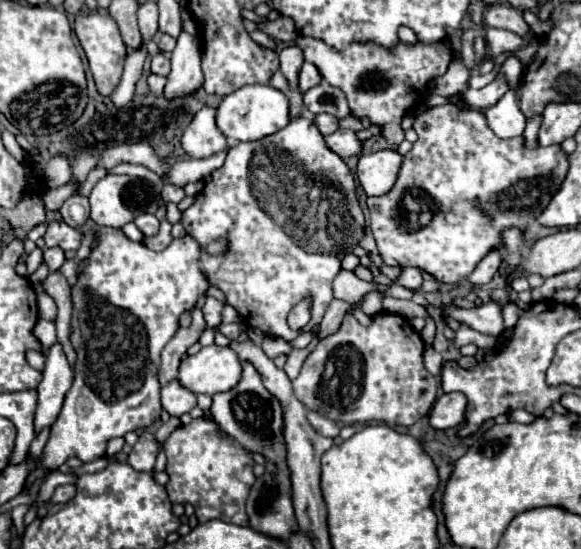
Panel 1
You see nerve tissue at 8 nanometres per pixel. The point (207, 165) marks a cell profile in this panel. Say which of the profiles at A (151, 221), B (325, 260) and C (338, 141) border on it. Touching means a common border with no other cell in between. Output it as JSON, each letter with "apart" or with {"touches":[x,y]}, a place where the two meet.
{"A":"apart","B":{"touches":[223,162]},"C":"apart"}

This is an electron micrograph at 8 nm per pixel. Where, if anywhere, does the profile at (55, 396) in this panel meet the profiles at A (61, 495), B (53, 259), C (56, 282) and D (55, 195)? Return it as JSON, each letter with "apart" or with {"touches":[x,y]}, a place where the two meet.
{"A":"apart","B":"apart","C":{"touches":[64,352]},"D":"apart"}

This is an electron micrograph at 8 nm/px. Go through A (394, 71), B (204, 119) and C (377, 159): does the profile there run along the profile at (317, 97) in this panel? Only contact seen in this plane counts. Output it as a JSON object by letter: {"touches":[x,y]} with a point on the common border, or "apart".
{"A":{"touches":[343,93]},"B":"apart","C":"apart"}

